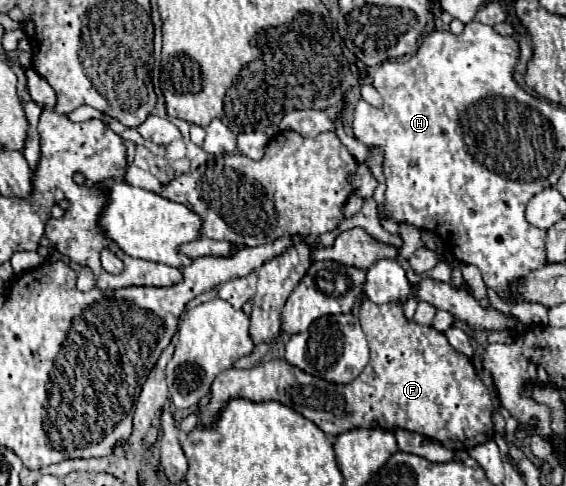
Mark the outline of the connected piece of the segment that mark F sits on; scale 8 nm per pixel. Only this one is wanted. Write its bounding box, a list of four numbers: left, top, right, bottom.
[199,299,495,451]

